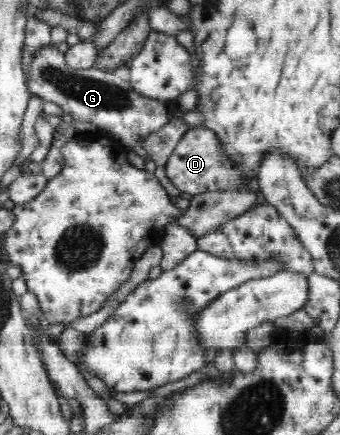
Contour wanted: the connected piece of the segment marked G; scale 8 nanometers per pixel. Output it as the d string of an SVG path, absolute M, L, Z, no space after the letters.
M52 44L39 47L29 65L30 75L26 82L31 95L56 103L76 121L92 122L100 131L110 132L113 140L124 150L142 153L140 141L170 122L170 112L160 100L137 95L129 81L122 81L111 71L96 67L84 70L68 68L65 53Z

